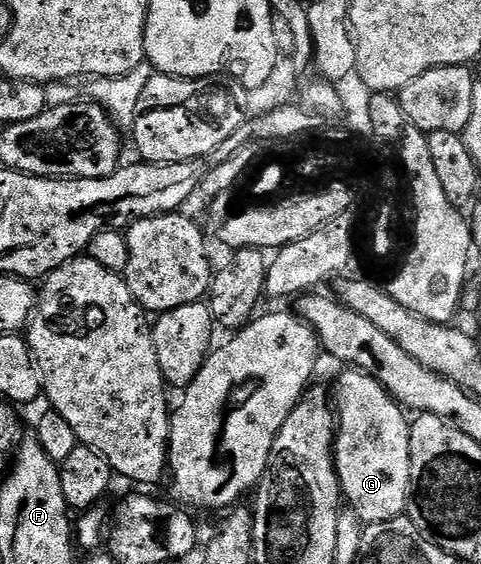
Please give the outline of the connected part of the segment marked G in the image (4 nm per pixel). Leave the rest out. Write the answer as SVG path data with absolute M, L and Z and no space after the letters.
M345 370L337 380L335 408L339 413L339 423L335 428L335 463L337 477L341 480L341 490L348 507L353 508L355 514L359 514L359 518L365 524L383 522L402 515L409 502L411 450L409 449L410 421L405 420L406 413L401 405L375 377L369 376L366 372Z

